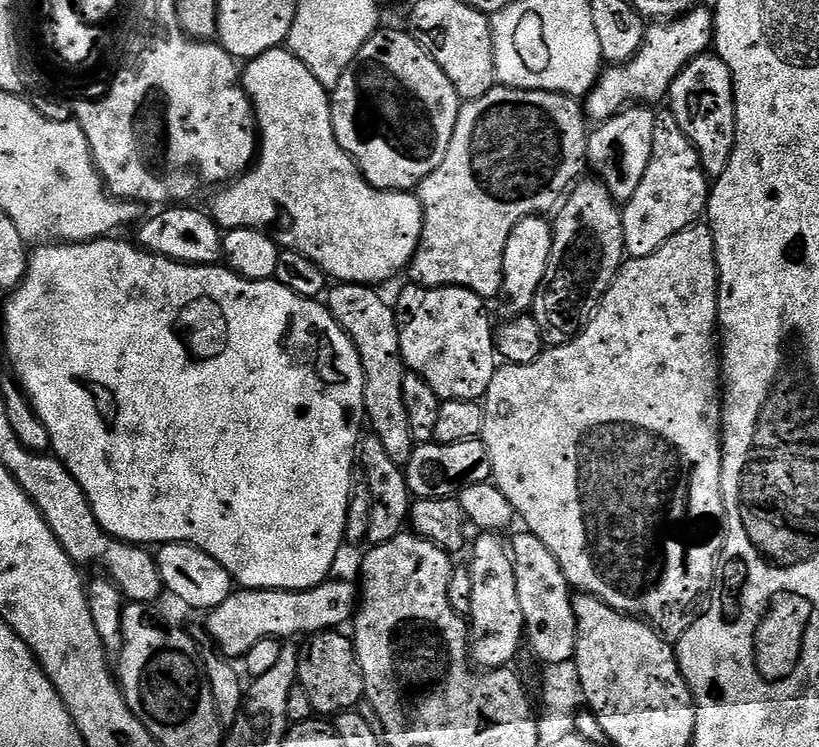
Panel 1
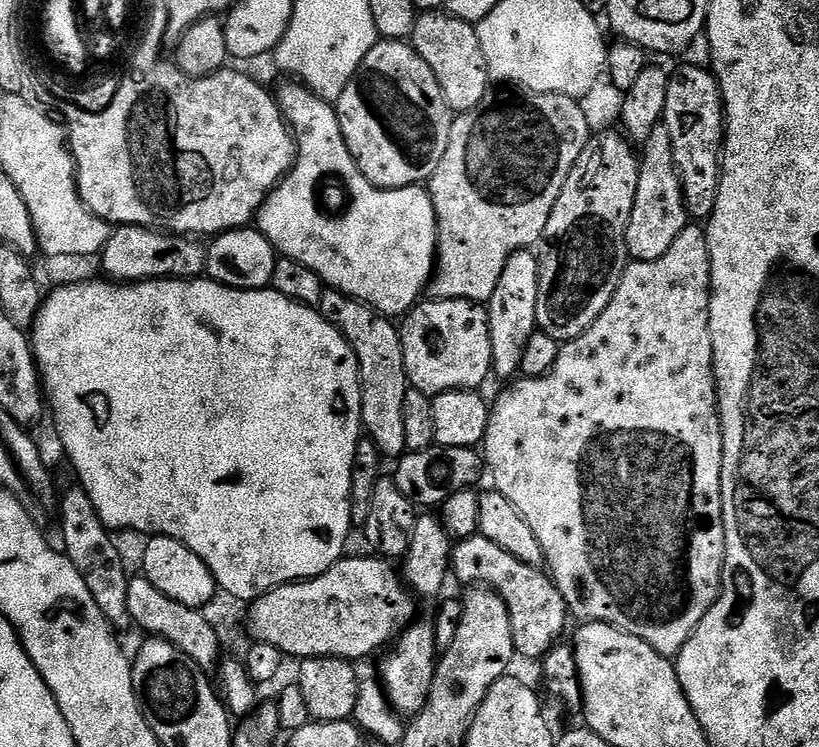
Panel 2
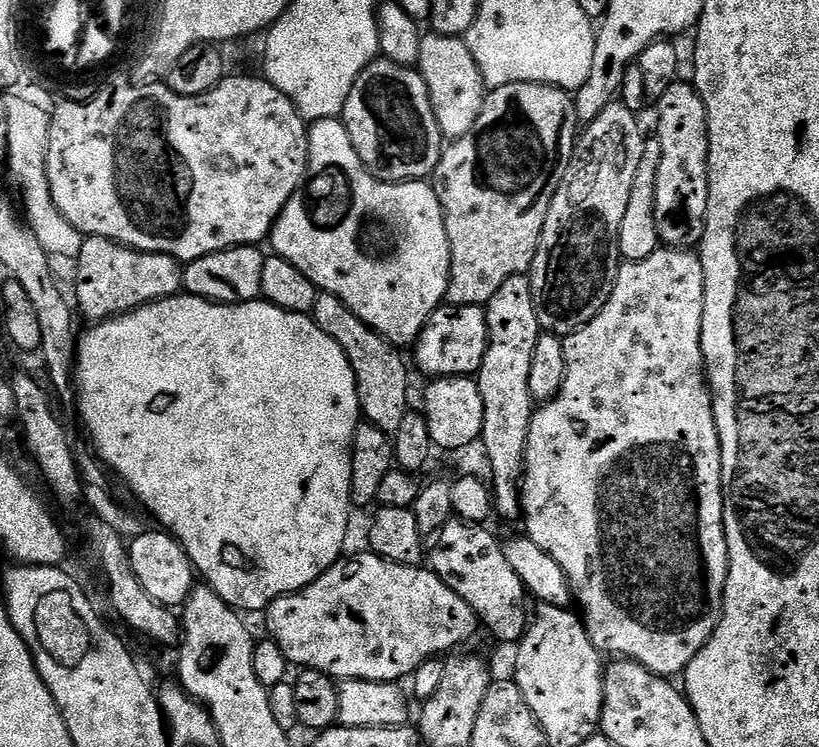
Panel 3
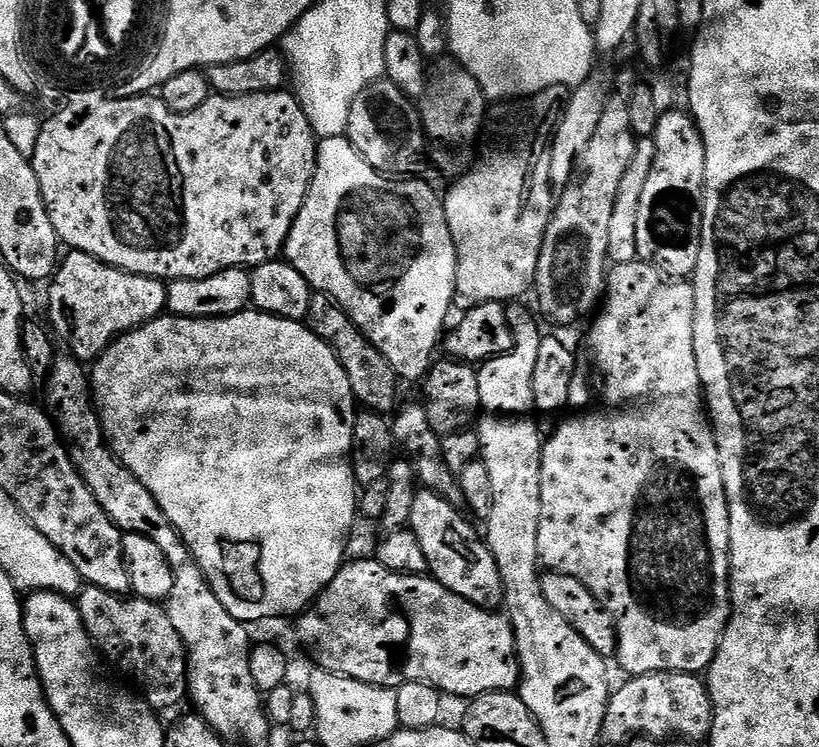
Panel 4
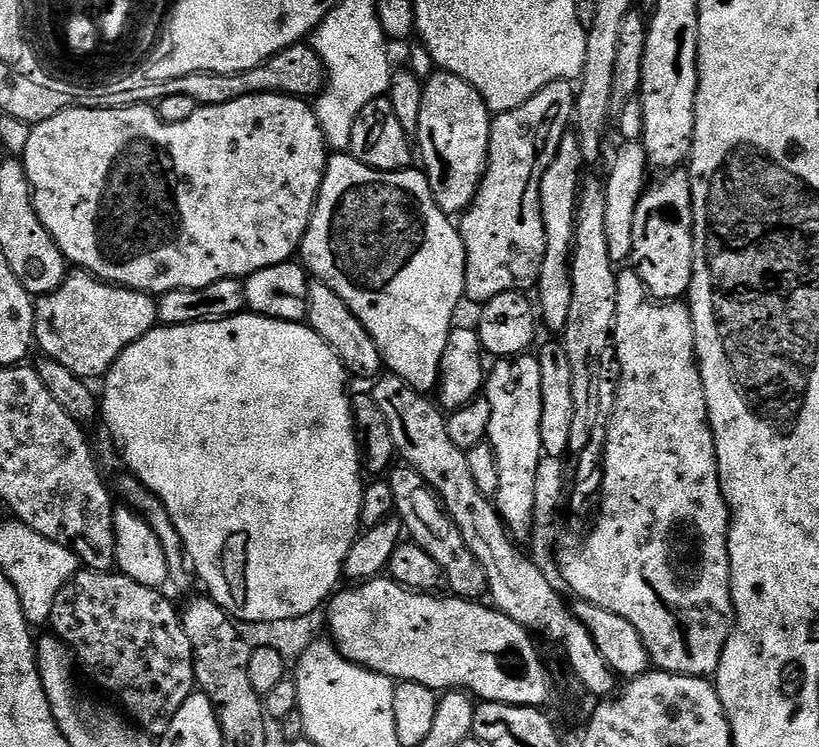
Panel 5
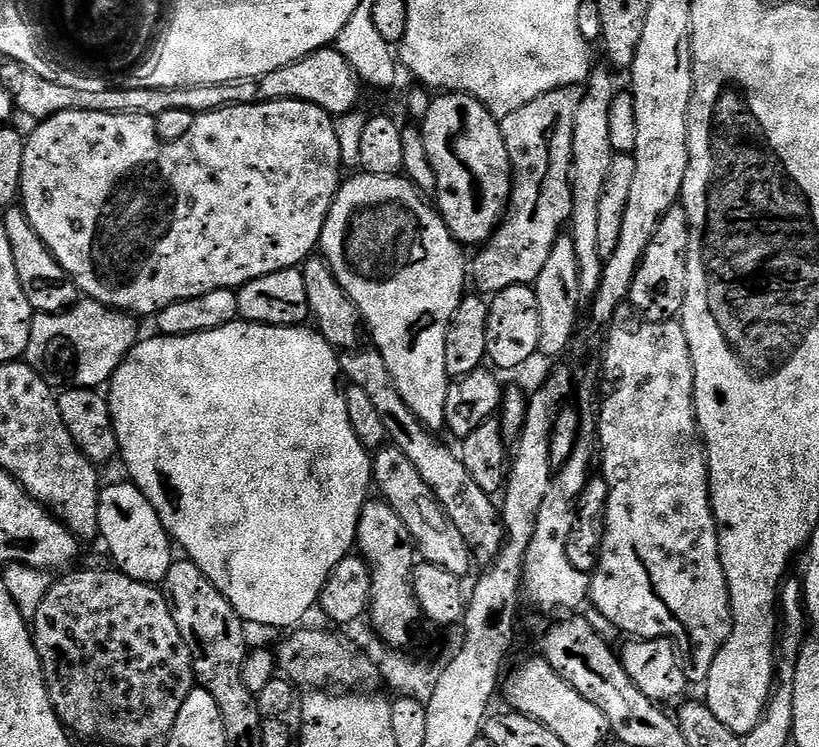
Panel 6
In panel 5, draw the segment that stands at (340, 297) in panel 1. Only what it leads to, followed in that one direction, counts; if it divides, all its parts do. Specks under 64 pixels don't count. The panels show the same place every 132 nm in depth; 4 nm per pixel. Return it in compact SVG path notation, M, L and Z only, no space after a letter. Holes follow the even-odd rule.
M313 279L308 285L306 323L320 335L322 342L326 342L326 346L330 346L330 350L334 350L334 354L338 354L349 377L356 379L357 376L360 380L372 382L385 371L382 354L378 346L374 346L374 338L370 338L366 326L358 322L354 310L350 310L350 306L346 306L346 302L342 302L342 298L338 298L338 294L330 290L330 286L326 286L318 279Z

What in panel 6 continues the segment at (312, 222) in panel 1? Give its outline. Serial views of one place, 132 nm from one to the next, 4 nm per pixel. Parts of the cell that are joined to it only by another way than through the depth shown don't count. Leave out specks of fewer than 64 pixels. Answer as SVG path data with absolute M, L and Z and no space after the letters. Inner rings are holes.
M352 174L352 176L343 181L340 189L336 191L334 202L330 206L330 214L326 218L326 226L320 235L319 251L328 263L328 269L338 278L338 286L346 290L350 302L360 311L360 319L363 327L372 335L375 351L382 354L386 362L386 370L390 370L390 378L406 406L422 423L425 428L433 434L440 434L445 431L444 419L446 418L446 390L450 383L450 377L446 370L446 330L450 326L450 318L454 318L454 310L464 301L466 289L464 289L464 280L466 284L466 256L464 260L465 249L450 234L446 222L440 216L439 211L431 203L428 204L425 197L417 191L416 187L403 175L398 176L379 176L378 174Z

